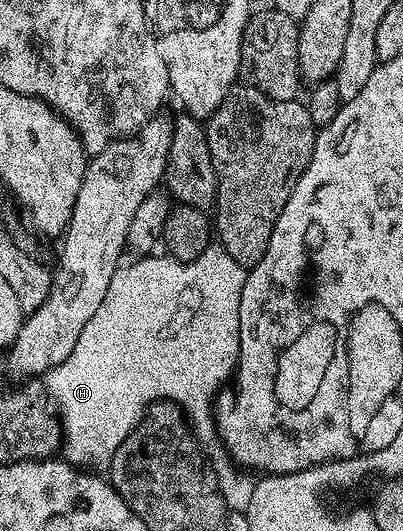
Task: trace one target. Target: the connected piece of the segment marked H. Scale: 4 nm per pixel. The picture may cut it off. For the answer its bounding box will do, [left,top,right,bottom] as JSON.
[43,243,247,467]

